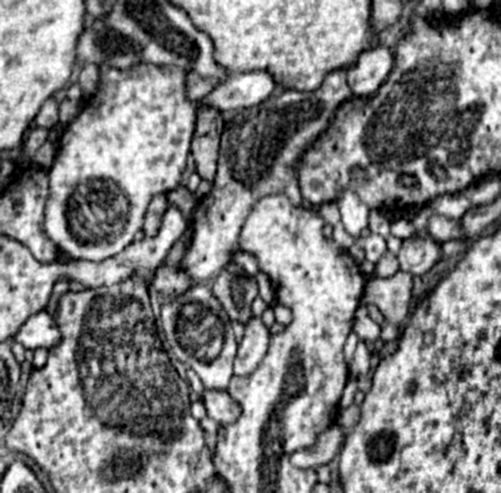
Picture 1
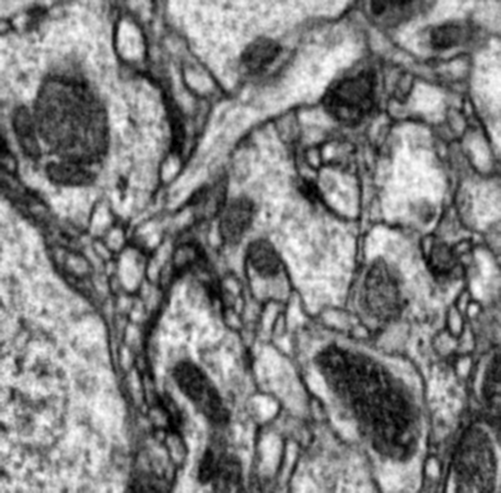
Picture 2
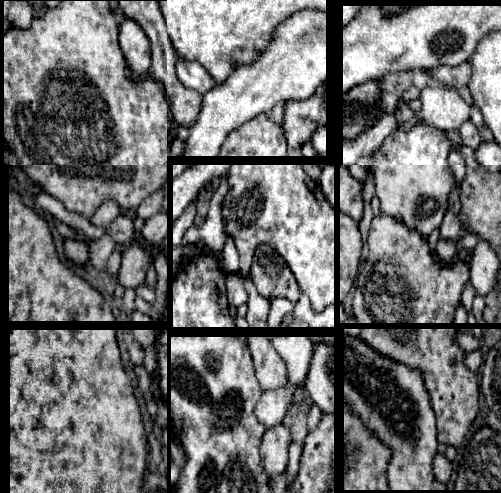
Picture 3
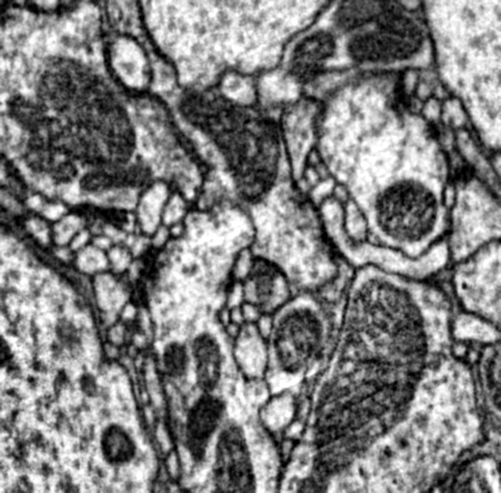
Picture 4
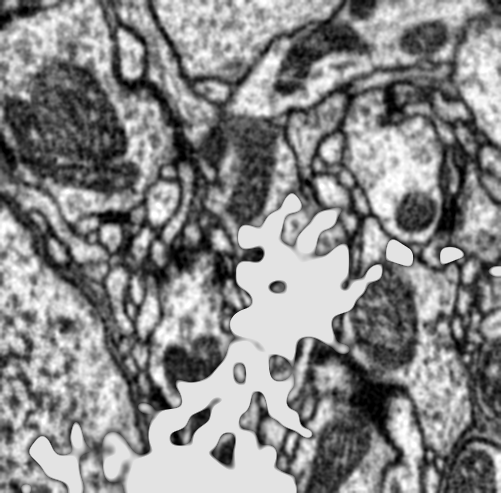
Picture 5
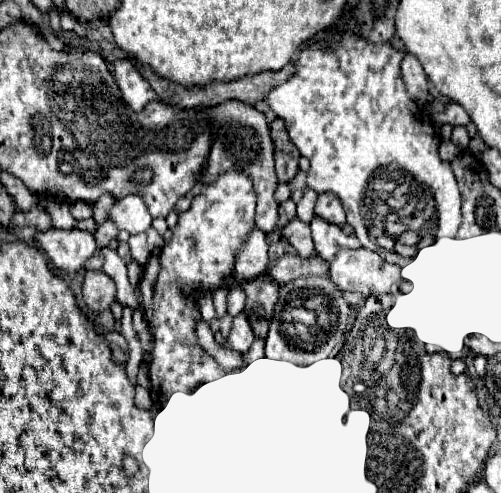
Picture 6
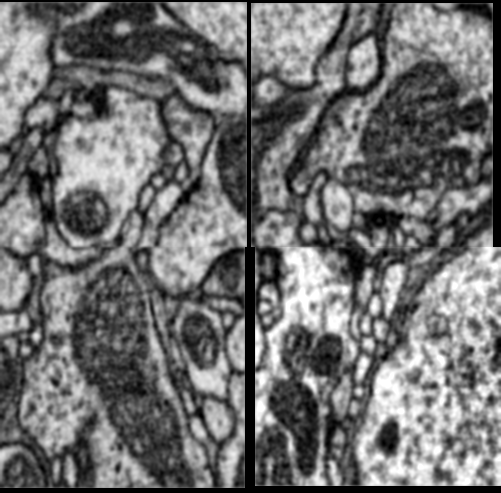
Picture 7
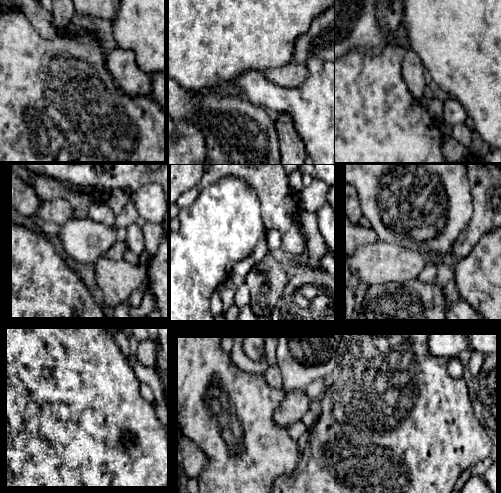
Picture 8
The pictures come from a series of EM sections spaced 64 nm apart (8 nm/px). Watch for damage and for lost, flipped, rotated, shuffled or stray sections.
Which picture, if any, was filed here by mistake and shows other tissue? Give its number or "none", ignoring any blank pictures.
none

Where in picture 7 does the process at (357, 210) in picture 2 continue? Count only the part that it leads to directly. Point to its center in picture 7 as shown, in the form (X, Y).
(166, 198)

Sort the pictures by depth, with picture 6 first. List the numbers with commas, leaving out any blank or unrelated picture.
6, 8, 1, 4, 7, 5, 3, 2

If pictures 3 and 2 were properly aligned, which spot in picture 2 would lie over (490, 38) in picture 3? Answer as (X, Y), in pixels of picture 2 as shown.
(481, 33)

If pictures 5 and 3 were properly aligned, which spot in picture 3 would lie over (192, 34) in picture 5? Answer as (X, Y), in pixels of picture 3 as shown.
(184, 25)

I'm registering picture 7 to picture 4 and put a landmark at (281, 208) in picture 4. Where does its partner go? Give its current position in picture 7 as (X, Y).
(215, 209)

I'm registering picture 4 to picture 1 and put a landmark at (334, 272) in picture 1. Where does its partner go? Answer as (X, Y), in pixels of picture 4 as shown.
(166, 272)

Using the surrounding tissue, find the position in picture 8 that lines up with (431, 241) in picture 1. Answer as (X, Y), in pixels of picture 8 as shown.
(80, 229)

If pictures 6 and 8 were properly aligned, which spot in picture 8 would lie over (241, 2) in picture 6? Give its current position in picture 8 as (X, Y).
(242, 1)

